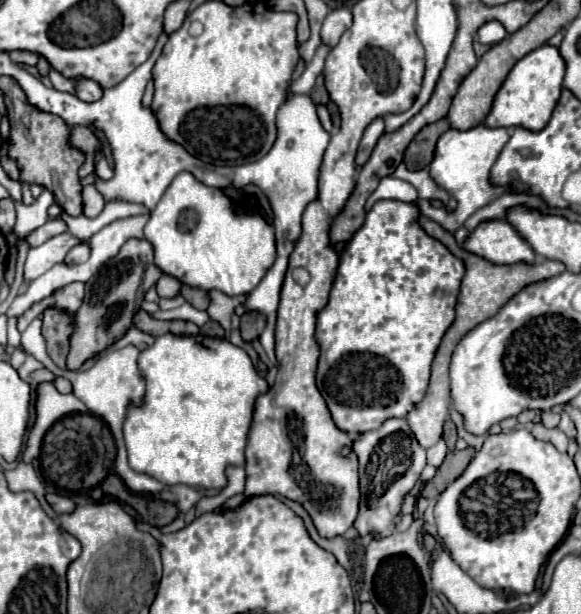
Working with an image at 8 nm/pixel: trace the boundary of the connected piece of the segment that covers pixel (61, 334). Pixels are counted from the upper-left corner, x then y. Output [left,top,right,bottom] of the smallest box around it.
[42,310,74,370]

